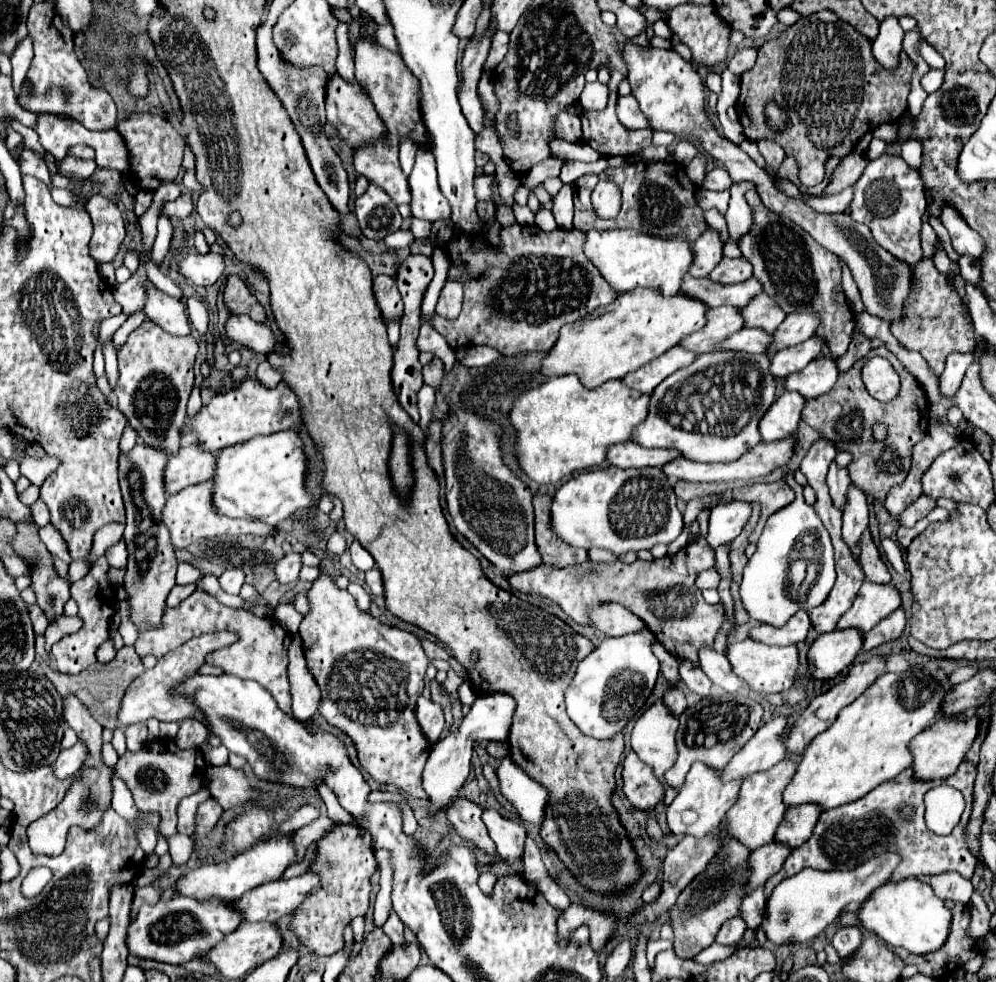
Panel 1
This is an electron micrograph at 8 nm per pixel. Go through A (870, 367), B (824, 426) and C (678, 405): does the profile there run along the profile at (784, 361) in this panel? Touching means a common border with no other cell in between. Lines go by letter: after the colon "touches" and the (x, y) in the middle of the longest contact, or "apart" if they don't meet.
A: apart
B: apart
C: touches (769, 368)

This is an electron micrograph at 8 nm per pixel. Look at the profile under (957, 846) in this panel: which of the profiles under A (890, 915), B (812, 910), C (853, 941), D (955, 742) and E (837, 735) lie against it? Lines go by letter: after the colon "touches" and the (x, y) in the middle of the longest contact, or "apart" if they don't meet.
A: touches (905, 878)
B: touches (841, 869)
C: apart
D: touches (934, 779)
E: touches (868, 791)

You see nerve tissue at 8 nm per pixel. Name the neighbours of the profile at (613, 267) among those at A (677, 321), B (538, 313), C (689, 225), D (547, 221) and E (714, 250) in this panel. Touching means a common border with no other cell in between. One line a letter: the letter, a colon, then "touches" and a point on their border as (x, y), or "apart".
A: touches (650, 287)
B: touches (596, 266)
C: touches (647, 232)
D: apart
E: touches (693, 258)

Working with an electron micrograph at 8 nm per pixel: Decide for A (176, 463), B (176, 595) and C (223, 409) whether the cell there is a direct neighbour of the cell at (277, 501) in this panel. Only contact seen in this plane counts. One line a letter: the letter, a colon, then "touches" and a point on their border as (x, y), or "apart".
A: touches (215, 466)
B: apart
C: touches (259, 435)

